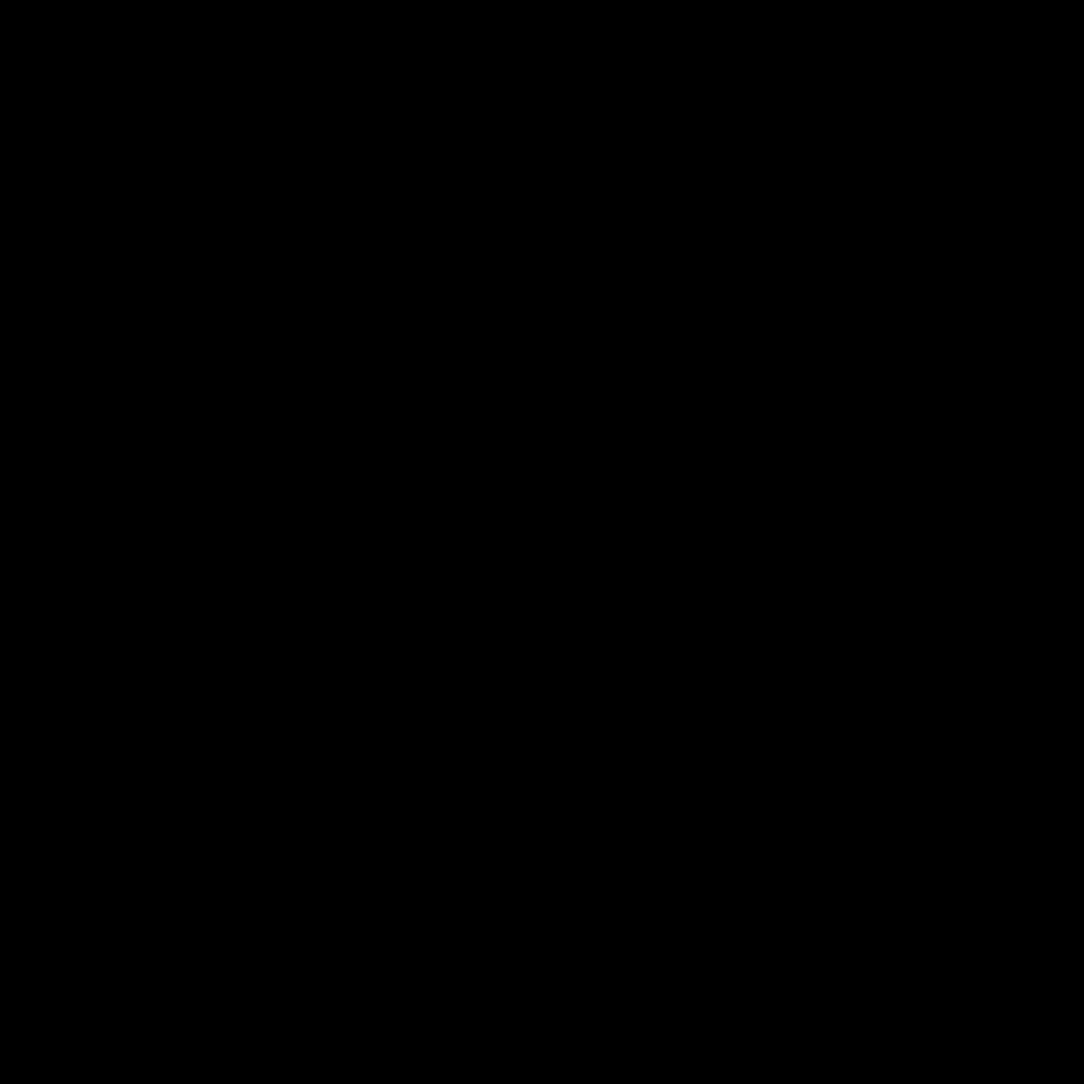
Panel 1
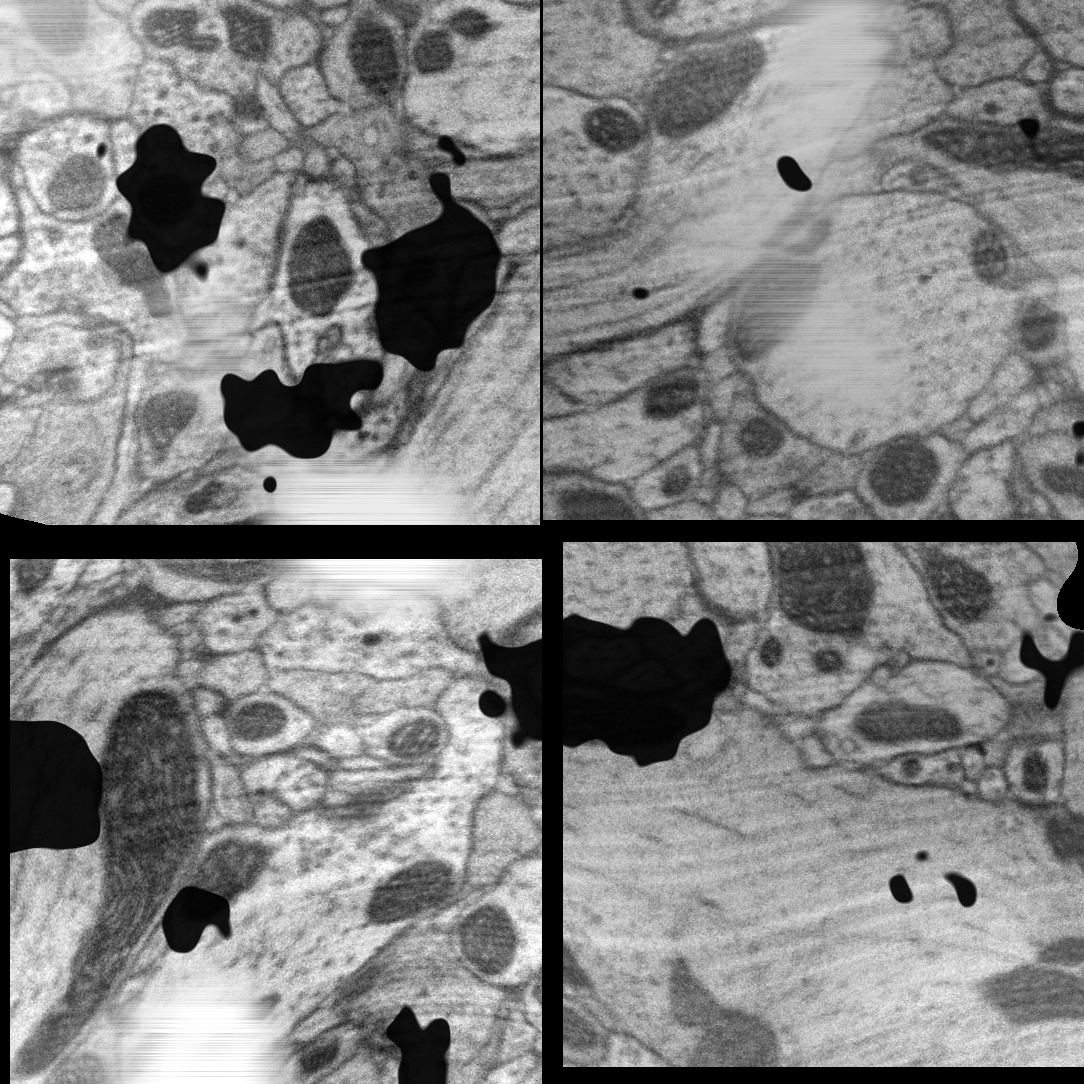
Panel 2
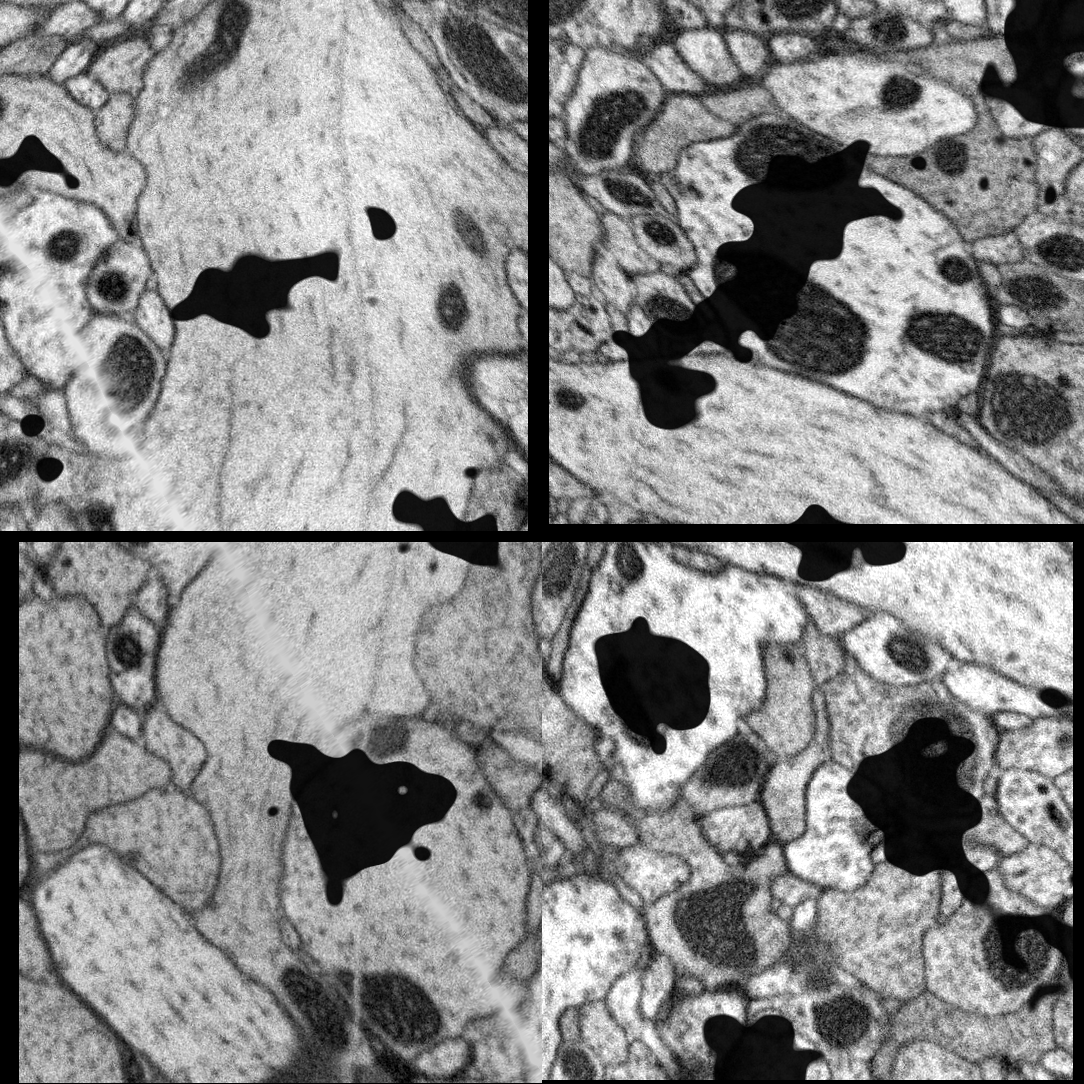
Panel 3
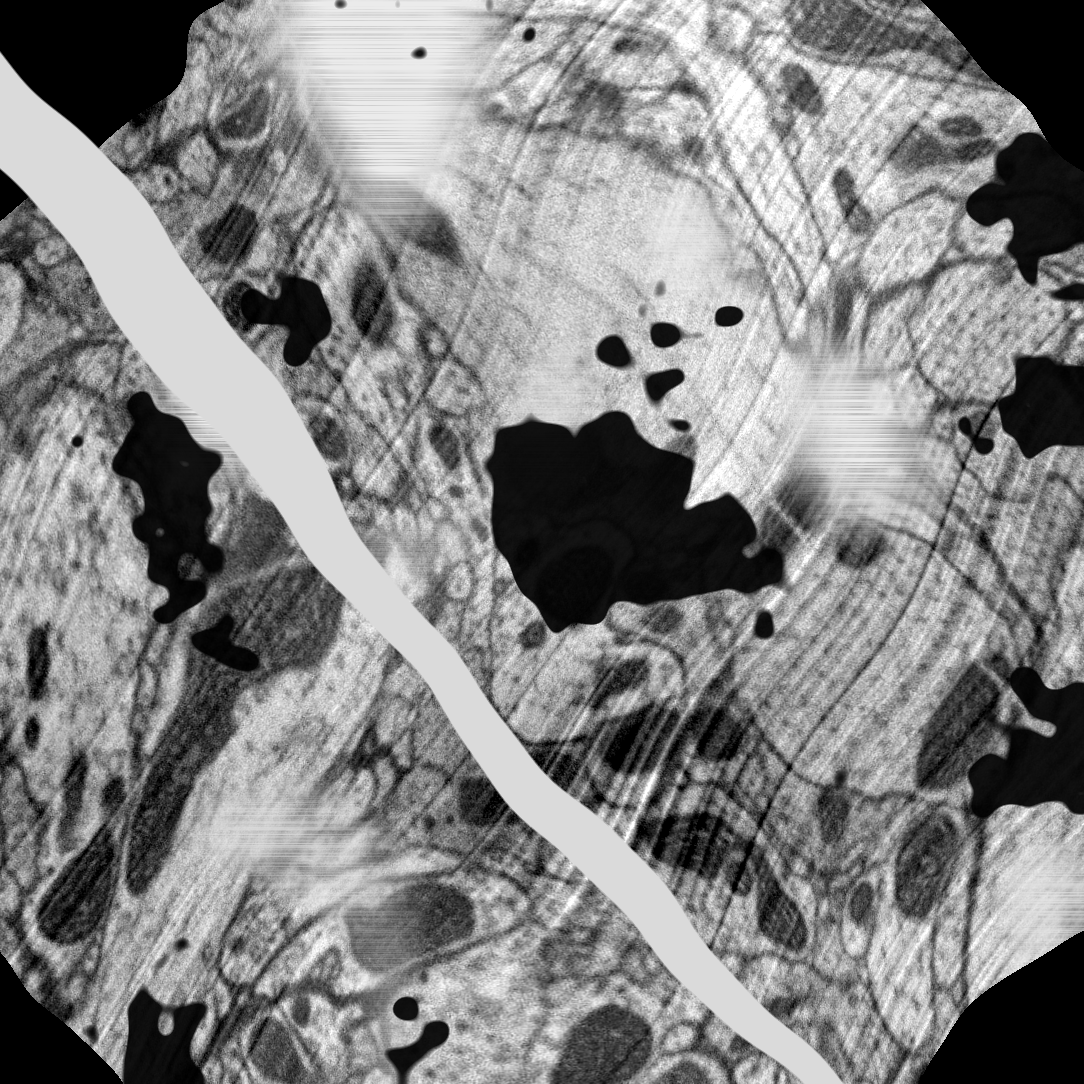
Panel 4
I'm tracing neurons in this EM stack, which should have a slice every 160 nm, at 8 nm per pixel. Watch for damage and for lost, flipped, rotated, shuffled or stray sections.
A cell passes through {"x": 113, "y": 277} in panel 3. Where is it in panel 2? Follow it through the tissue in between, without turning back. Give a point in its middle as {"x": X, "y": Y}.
{"x": 991, "y": 784}

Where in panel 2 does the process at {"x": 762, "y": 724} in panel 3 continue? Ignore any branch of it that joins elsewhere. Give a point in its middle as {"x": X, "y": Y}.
{"x": 485, "y": 183}

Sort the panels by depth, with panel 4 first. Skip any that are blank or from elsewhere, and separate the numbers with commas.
4, 2, 3

